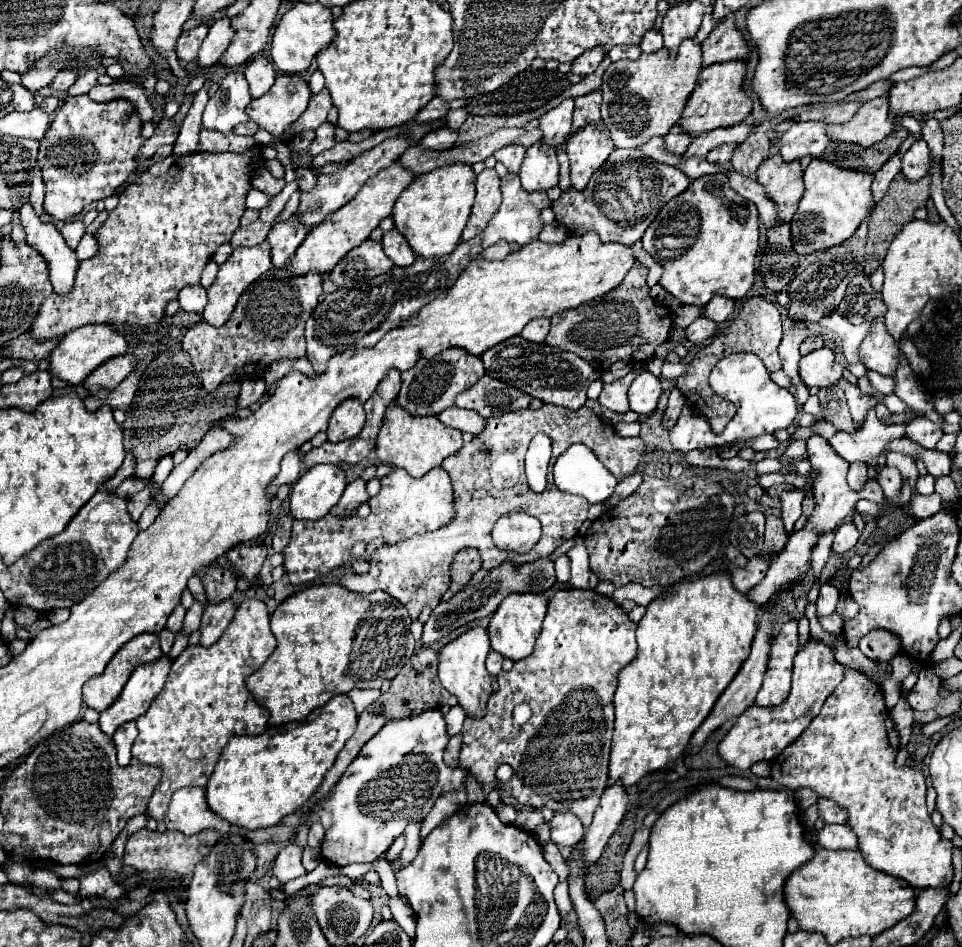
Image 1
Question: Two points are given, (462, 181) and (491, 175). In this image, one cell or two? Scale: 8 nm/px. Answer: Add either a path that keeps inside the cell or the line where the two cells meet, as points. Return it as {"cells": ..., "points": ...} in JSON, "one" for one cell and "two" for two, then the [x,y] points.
{"cells":"two","points":[[462,241],[462,233],[465,229],[465,226],[467,225],[475,201],[476,176]]}

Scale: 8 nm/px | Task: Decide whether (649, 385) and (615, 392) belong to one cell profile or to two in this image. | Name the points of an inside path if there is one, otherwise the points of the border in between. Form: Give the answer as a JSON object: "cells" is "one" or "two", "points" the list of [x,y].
{"cells":"two","points":[[630,411],[630,402],[628,399],[629,388],[631,387],[633,380],[635,380],[635,378],[642,371]]}

